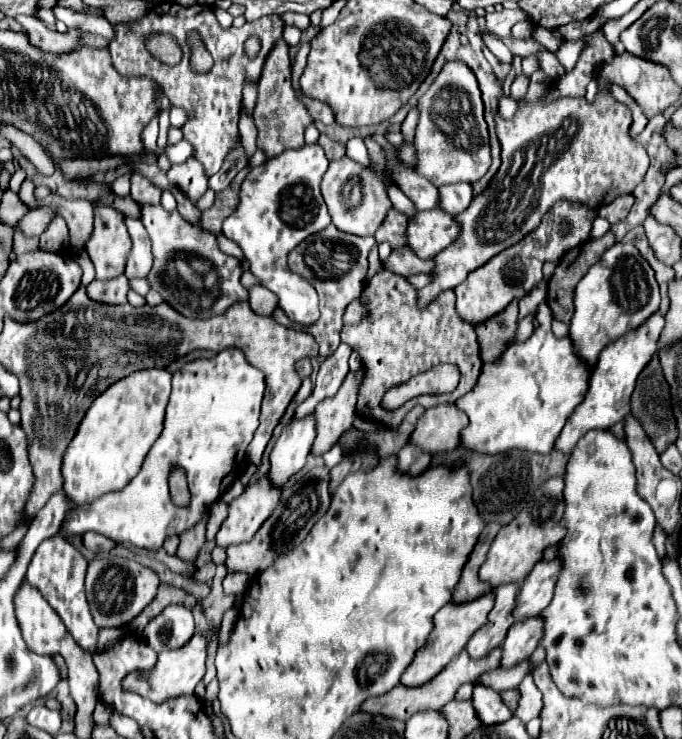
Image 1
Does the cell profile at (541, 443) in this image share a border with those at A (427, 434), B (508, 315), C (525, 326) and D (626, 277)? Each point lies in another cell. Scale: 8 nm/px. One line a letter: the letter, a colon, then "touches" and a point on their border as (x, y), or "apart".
A: touches (467, 418)
B: touches (499, 357)
C: touches (525, 339)
D: touches (577, 353)

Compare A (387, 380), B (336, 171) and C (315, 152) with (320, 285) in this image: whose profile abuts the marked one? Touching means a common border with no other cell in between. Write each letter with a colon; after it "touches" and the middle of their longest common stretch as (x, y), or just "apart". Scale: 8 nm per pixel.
A: touches (339, 334)
B: touches (351, 233)
C: touches (304, 277)

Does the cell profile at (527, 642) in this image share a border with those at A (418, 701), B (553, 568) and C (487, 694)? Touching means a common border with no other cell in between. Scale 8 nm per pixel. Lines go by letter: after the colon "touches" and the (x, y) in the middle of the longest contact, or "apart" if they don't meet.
A: touches (501, 655)
B: touches (527, 618)
C: apart

